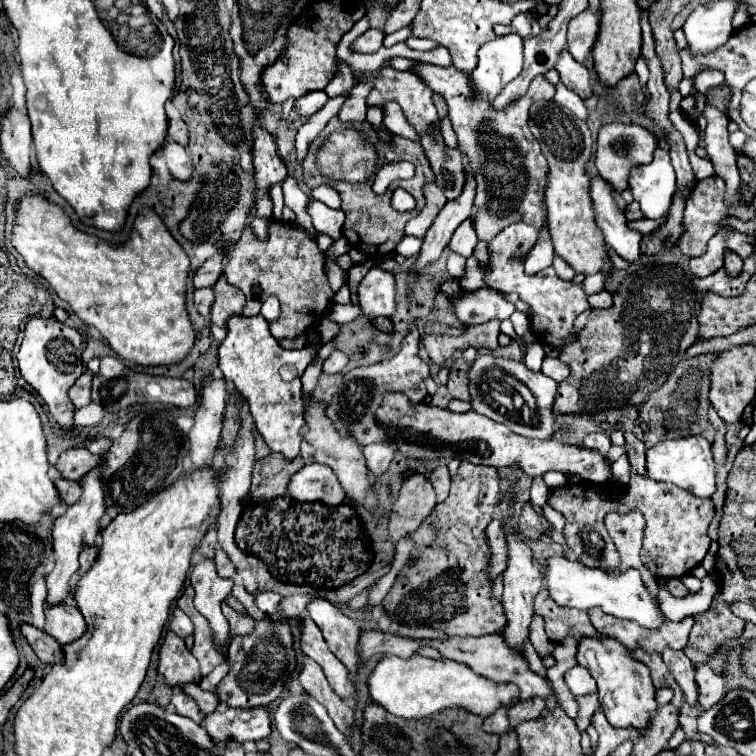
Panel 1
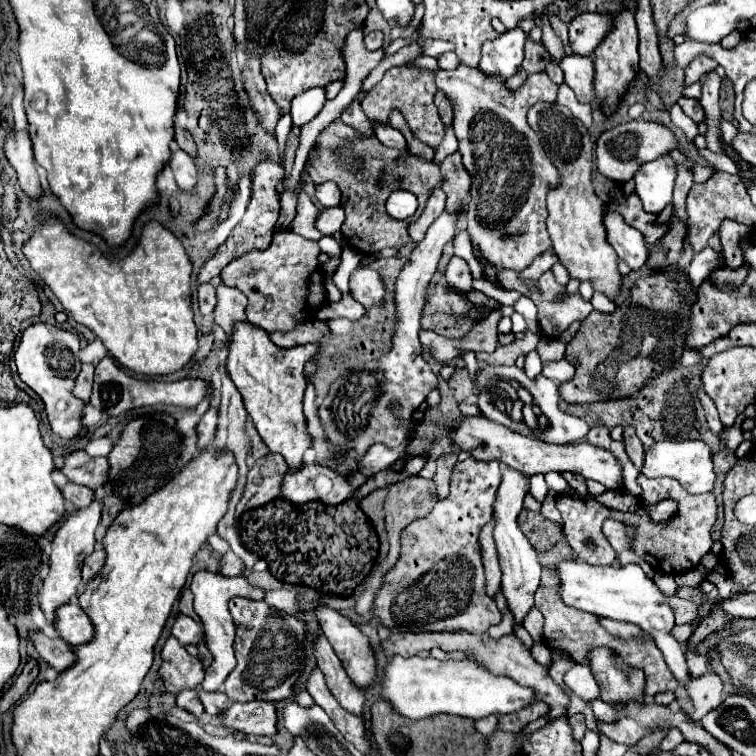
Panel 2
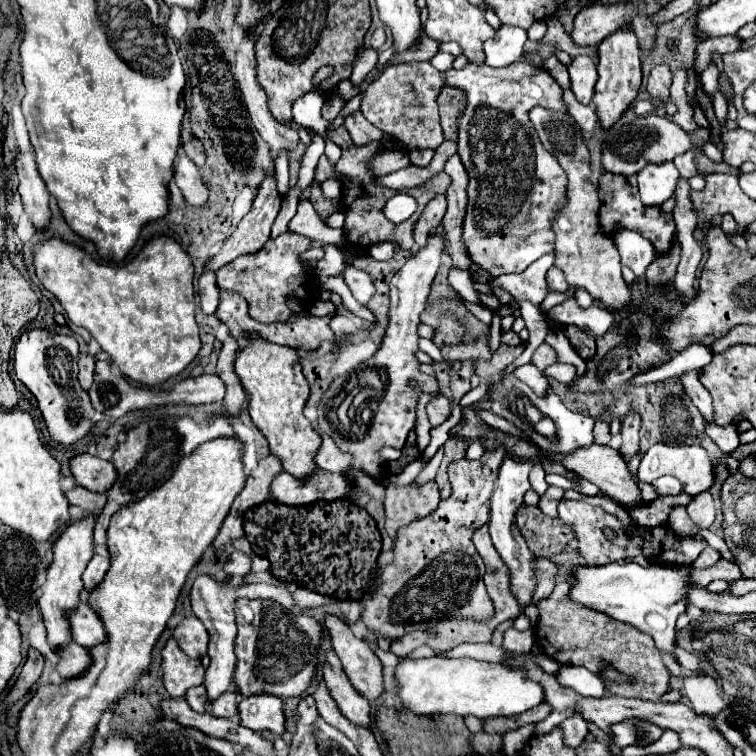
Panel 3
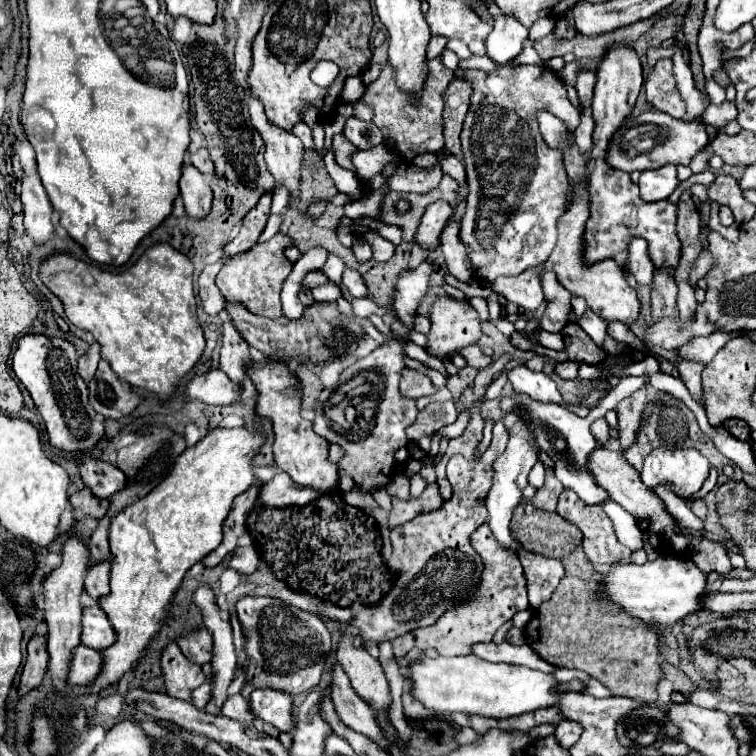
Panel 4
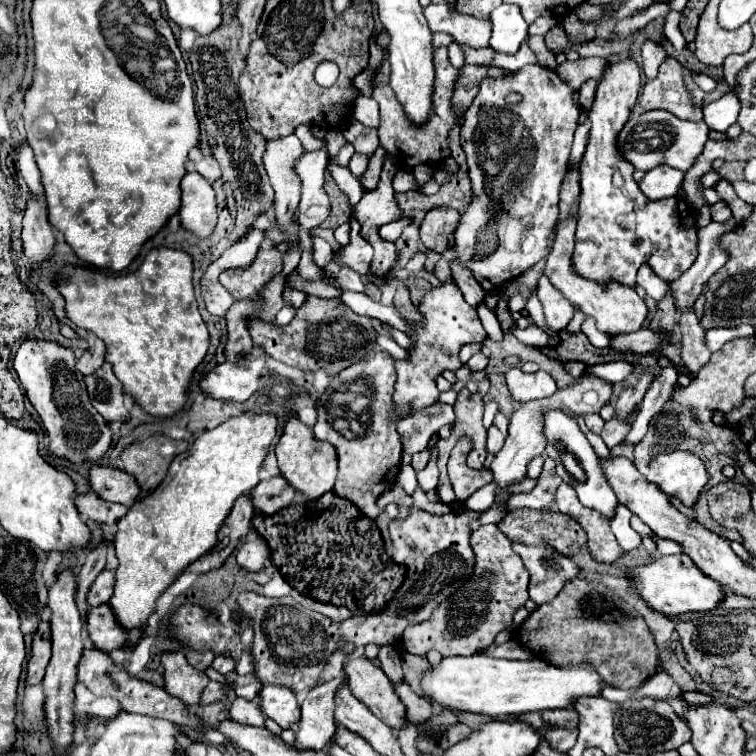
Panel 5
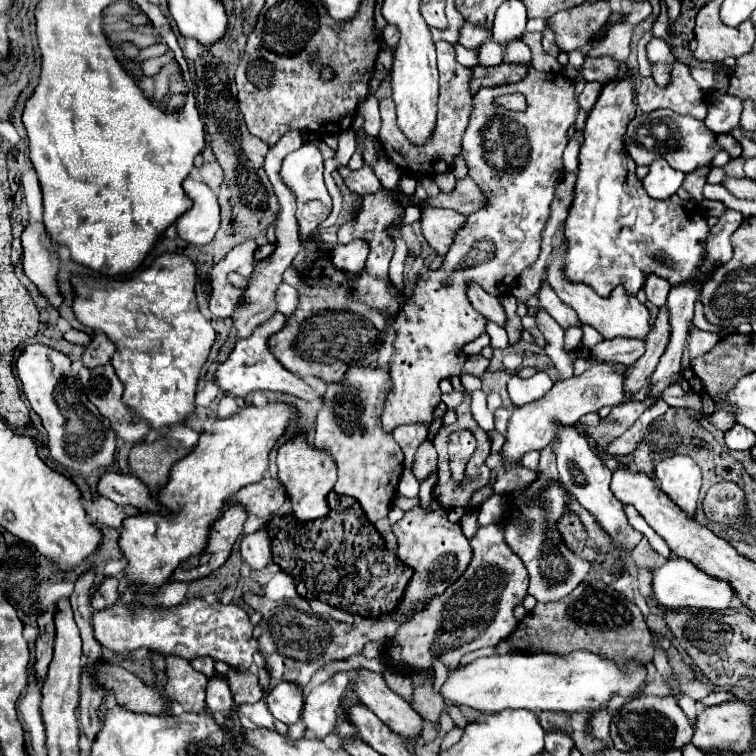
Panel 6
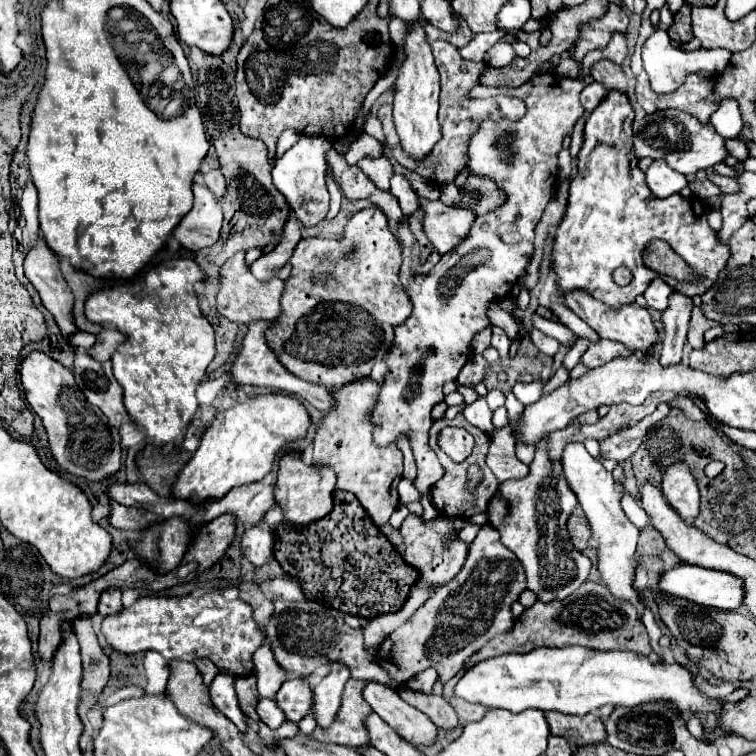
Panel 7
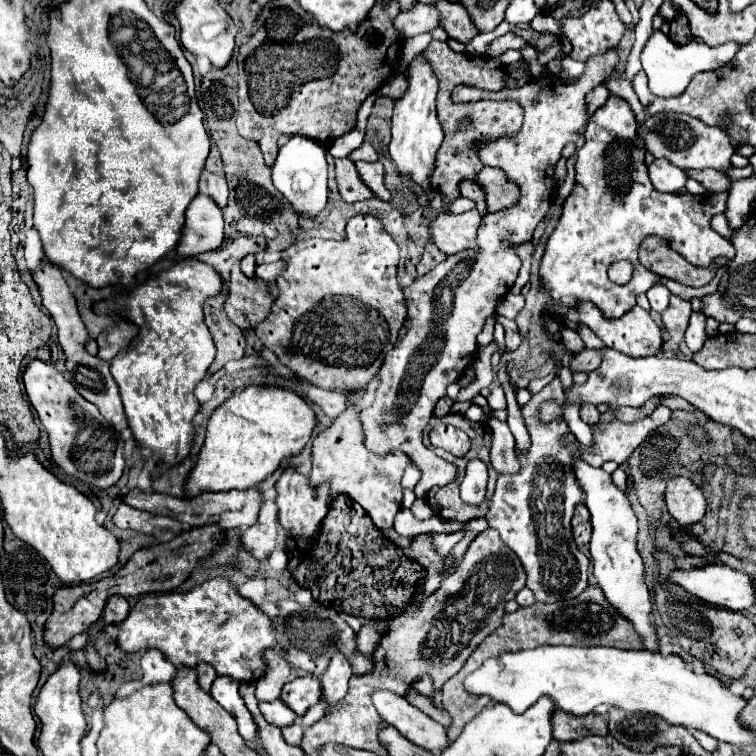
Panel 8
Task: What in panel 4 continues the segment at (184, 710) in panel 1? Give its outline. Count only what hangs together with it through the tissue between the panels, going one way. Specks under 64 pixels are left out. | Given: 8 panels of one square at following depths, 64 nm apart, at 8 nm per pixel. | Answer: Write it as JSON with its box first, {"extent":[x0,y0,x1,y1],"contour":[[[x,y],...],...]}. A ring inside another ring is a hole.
{"extent":[190,682,210,710],"contour":[[[206,682],[206,684],[202,684],[200,688],[196,688],[196,690],[192,692],[190,702],[192,702],[198,710],[204,710],[204,706],[208,704],[208,700],[210,700],[210,684]]]}

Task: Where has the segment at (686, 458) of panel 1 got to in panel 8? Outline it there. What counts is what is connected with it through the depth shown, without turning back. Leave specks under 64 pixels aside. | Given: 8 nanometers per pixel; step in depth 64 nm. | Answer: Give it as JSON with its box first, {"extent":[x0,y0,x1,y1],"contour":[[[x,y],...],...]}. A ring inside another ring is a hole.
{"extent":[664,476,708,526],"contour":[[[676,476],[668,480],[664,502],[670,516],[680,526],[690,526],[694,522],[700,522],[708,506],[704,492],[690,478],[684,478],[684,476]]]}

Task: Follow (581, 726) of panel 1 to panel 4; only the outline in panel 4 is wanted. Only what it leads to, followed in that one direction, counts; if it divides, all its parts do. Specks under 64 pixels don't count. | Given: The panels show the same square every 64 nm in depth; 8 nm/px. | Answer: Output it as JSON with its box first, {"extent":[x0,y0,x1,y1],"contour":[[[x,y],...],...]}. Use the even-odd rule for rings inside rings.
{"extent":[556,720,582,748],"contour":[[[562,720],[556,726],[556,738],[558,738],[560,746],[564,746],[564,748],[572,748],[580,740],[580,736],[582,736],[582,728],[574,720]]]}

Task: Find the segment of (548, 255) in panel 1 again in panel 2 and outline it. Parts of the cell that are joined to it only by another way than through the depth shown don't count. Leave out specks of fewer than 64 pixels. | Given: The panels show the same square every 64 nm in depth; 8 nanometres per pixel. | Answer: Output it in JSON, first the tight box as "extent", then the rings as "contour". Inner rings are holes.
{"extent":[520,248,558,280],"contour":[[[550,248],[548,252],[542,252],[536,260],[532,260],[532,264],[528,268],[524,268],[524,272],[520,272],[520,278],[524,278],[524,280],[538,280],[546,270],[552,268],[552,264],[556,260],[558,258],[556,258],[554,250]]]}

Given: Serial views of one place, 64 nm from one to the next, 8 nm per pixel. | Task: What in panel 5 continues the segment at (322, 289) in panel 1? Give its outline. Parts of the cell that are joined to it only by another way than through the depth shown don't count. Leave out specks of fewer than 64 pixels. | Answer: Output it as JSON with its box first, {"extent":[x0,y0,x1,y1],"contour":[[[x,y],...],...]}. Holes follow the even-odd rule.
{"extent":[220,238,282,300],"contour":[[[266,238],[260,244],[256,260],[248,268],[232,268],[220,274],[220,284],[228,288],[232,300],[260,300],[266,284],[282,272],[282,254],[276,242]]]}

